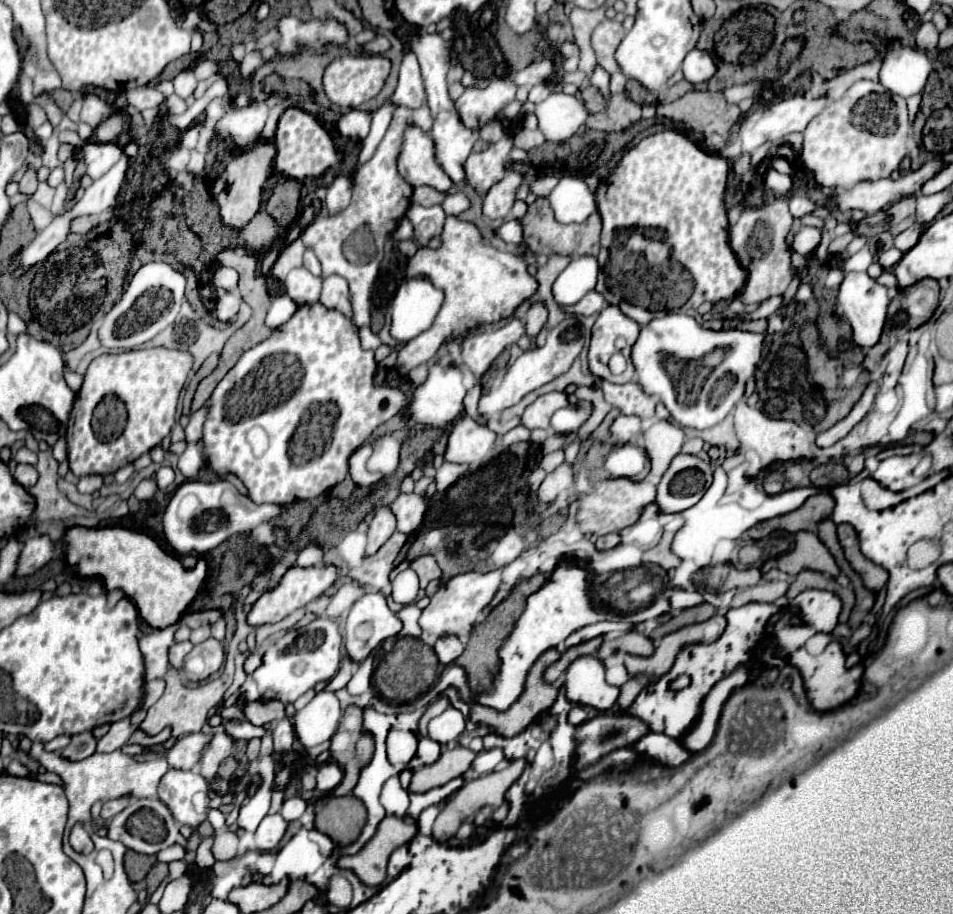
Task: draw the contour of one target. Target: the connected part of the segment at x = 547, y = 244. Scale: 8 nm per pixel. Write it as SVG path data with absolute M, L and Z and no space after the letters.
M537 198L525 218L521 220L523 226L523 240L531 248L533 254L589 254L597 256L599 254L599 234L601 234L601 216L599 212L593 212L587 222L583 224L559 224L553 216L553 210L549 208L547 198Z

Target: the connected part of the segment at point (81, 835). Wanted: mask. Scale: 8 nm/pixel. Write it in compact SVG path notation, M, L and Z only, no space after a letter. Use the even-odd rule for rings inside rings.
M75 824L73 830L71 830L71 836L69 836L69 844L75 852L81 852L81 854L89 854L93 852L93 840L91 840L91 834L89 830L83 826L83 824Z

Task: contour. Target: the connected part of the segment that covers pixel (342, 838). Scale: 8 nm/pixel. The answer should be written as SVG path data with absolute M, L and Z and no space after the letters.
M347 794L341 798L329 798L323 810L315 814L315 828L327 834L335 844L347 846L359 836L365 816L367 810L357 796Z

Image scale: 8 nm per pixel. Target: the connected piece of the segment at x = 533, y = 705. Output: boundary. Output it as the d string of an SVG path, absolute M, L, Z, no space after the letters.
M549 648L549 650L545 650L545 652L535 660L535 664L533 664L533 666L529 668L529 672L527 672L525 688L523 688L519 700L517 700L515 704L511 704L507 710L499 712L499 710L493 710L493 708L489 708L489 706L481 706L481 704L475 704L475 702L473 702L473 704L471 704L471 714L469 714L471 722L475 722L475 724L485 724L485 726L493 728L493 732L499 734L499 736L515 736L515 734L523 732L523 730L535 720L535 716L537 716L539 712L551 708L551 704L555 702L557 688L553 688L551 684L547 684L547 682L543 680L543 670L545 670L549 664L553 664L557 658L559 658L559 652L557 652L555 648Z

